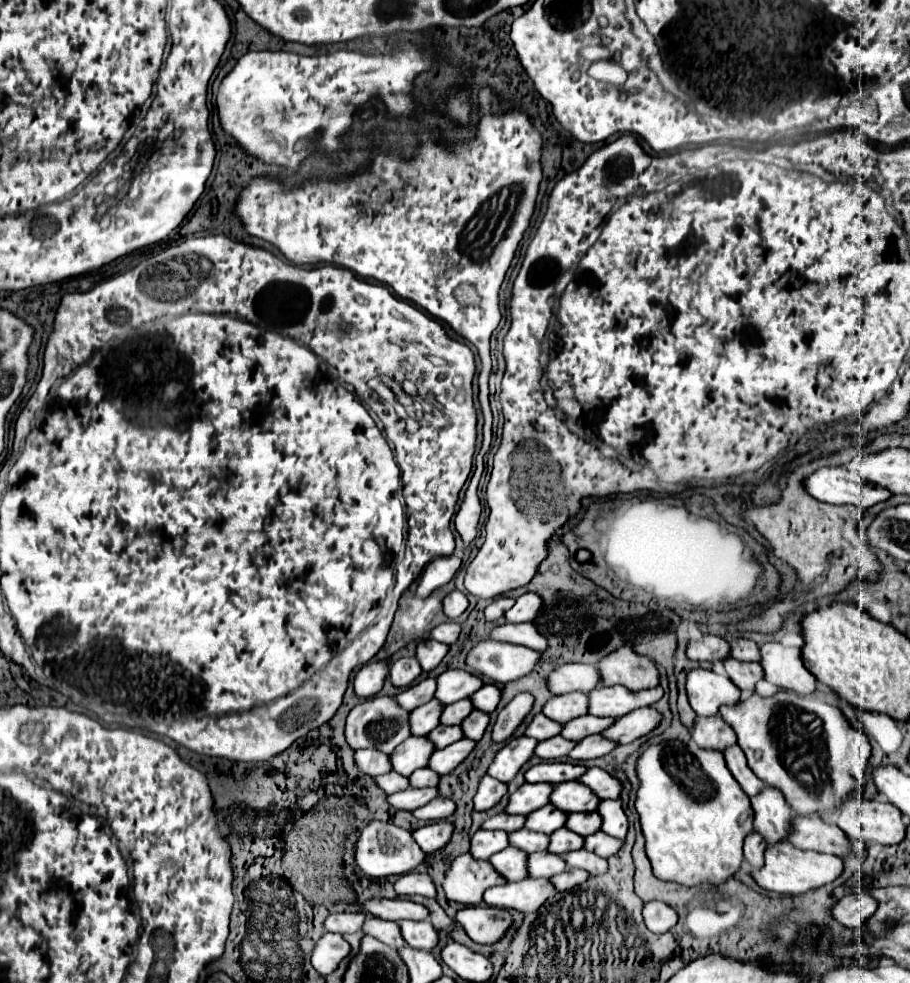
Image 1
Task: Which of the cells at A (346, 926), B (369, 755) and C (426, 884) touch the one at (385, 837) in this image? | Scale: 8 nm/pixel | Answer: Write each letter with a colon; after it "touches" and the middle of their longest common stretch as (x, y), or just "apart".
A: apart
B: apart
C: touches (409, 871)

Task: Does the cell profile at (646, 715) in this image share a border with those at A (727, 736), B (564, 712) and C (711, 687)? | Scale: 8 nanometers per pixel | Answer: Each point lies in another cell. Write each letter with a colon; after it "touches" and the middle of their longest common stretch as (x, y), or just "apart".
A: apart
B: apart
C: apart

